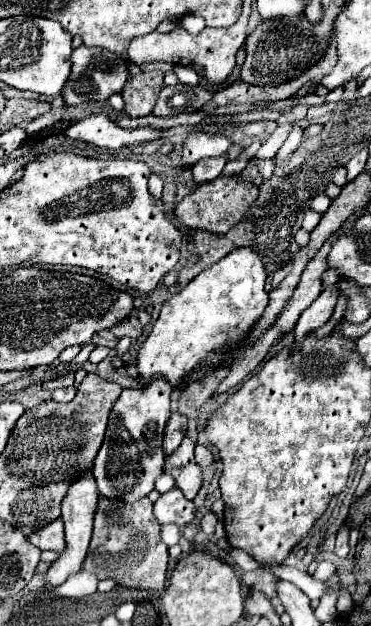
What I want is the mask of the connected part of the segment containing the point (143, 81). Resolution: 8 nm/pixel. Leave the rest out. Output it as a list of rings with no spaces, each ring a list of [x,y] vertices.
[[[153,70],[153,72],[141,72],[125,84],[125,90],[121,92],[125,100],[125,112],[131,118],[139,116],[149,116],[153,106],[157,104],[159,92],[165,88],[163,84],[163,72]]]

